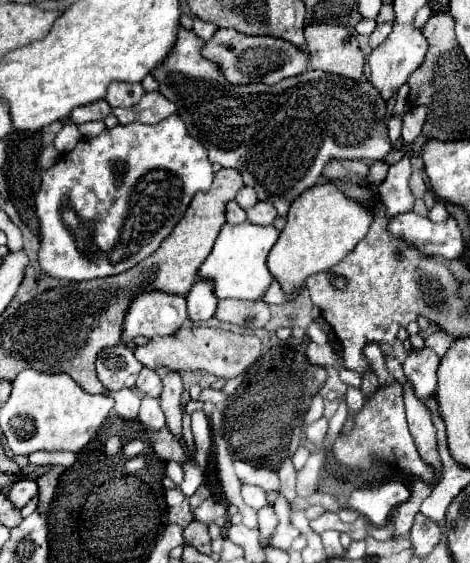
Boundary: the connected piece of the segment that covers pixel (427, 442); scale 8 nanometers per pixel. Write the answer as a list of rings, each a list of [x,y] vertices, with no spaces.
[[[410,380],[404,384],[404,406],[408,416],[408,428],[414,436],[416,448],[424,462],[434,466],[436,476],[442,474],[442,464],[436,450],[436,428],[432,424],[432,416],[428,416],[428,408],[424,408],[424,402],[412,392]]]

